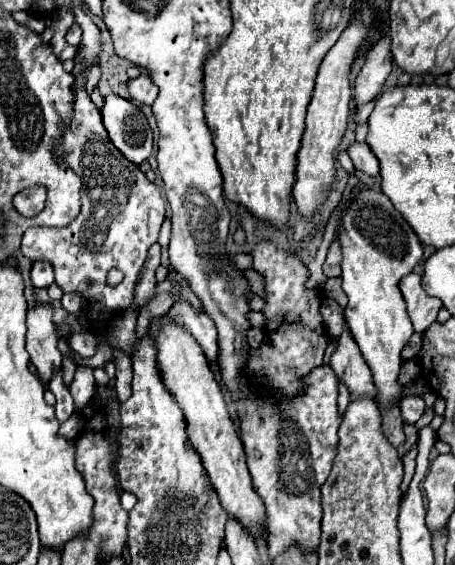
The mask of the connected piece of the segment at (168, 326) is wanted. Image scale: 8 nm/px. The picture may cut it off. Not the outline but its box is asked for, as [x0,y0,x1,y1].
[155,313,265,541]

